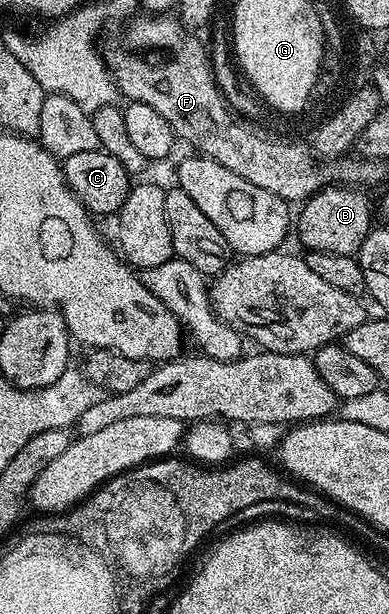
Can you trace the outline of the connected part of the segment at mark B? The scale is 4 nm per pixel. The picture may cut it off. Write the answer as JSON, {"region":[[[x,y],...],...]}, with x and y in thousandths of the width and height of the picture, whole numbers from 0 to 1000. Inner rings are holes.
{"region":[[[848,300],[802,321],[774,331],[761,349],[761,388],[787,399],[789,409],[817,407],[828,414],[918,415],[936,391],[951,383],[951,342],[956,349],[956,322],[949,314],[905,303]]]}

